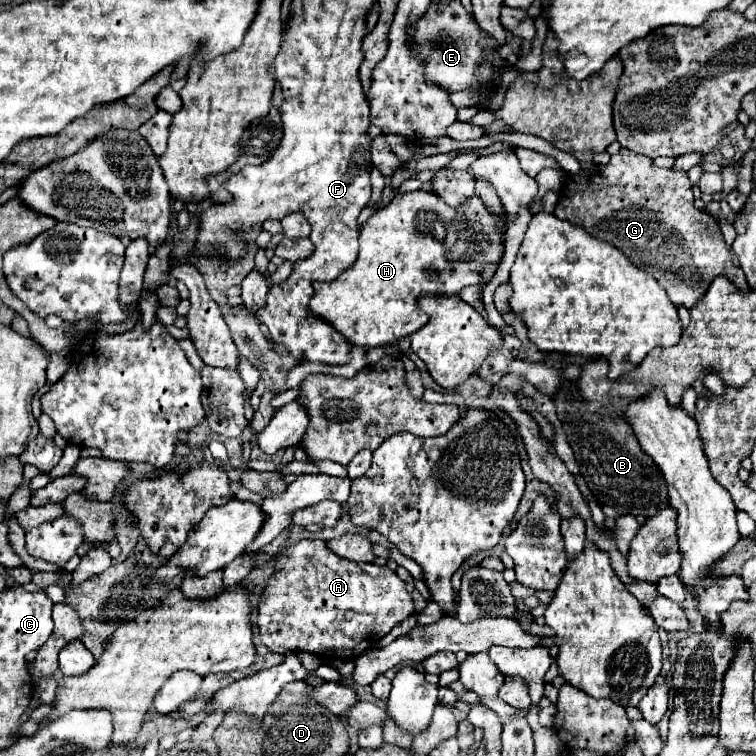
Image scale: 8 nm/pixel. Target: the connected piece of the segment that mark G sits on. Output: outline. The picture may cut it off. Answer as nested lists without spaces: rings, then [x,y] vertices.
[[[620,149],[616,155],[612,155],[610,163],[580,169],[576,177],[564,177],[554,213],[560,219],[584,223],[584,227],[600,239],[610,239],[610,243],[618,247],[624,255],[628,255],[634,265],[642,265],[648,273],[656,275],[676,307],[694,307],[716,275],[724,275],[732,279],[732,283],[736,283],[740,289],[748,289],[742,269],[732,263],[732,253],[722,237],[718,221],[706,211],[694,207],[692,181],[688,179],[686,171],[658,167],[652,163],[650,157]]]

